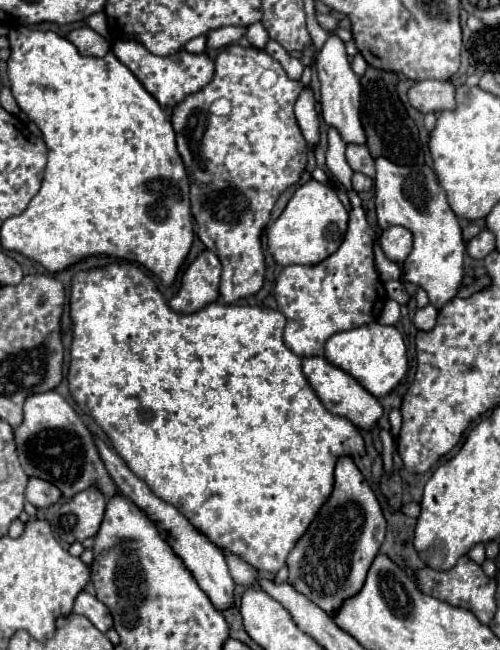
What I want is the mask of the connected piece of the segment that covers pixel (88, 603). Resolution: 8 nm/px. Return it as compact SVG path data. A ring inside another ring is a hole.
M86 591L78 593L72 611L78 613L78 615L88 617L102 633L106 633L112 627L112 617L110 617L110 611L106 609L106 605L100 599L96 599L94 595L86 593Z

